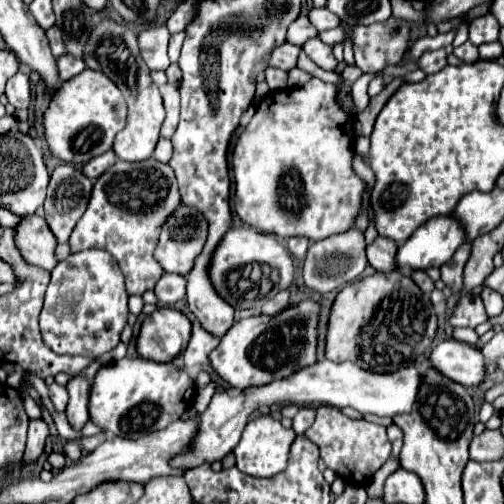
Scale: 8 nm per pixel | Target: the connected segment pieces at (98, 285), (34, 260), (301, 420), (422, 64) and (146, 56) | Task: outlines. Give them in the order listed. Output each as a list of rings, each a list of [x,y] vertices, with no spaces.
[[[83,250],[71,254],[51,270],[39,326],[43,342],[59,354],[91,356],[93,360],[111,352],[127,324],[125,280],[111,254],[103,250]]]
[[[27,214],[15,226],[15,248],[19,248],[27,264],[51,270],[57,264],[53,258],[55,246],[57,246],[55,236],[51,234],[47,222],[41,216]]]
[[[303,406],[303,408],[299,408],[297,416],[293,418],[293,430],[297,434],[303,434],[313,424],[313,420],[315,420],[315,410]]]
[[[427,50],[423,52],[423,56],[417,60],[417,66],[425,72],[425,74],[435,74],[441,68],[447,66],[447,52],[445,50]]]
[[[165,26],[157,28],[145,28],[137,36],[139,50],[143,62],[149,66],[149,70],[167,70],[169,56],[167,56],[167,44],[169,44],[169,32]]]

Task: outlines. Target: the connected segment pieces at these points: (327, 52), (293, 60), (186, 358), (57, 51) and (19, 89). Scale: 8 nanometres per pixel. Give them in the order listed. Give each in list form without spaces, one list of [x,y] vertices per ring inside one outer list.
[[[311,38],[303,44],[303,50],[305,54],[323,70],[335,70],[337,68],[337,60],[331,52],[331,46],[323,44],[319,38]]]
[[[281,44],[277,46],[273,52],[271,52],[271,58],[269,58],[269,66],[273,68],[281,68],[281,70],[291,70],[297,66],[297,56],[299,56],[299,46],[295,44]]]
[[[195,322],[195,324],[193,324],[191,342],[189,342],[189,346],[185,348],[185,352],[181,354],[185,368],[193,368],[193,366],[205,364],[205,362],[209,360],[209,354],[217,348],[217,344],[219,344],[219,338],[211,336],[209,332],[205,332],[205,330],[199,326],[199,322]]]
[[[53,26],[53,28],[49,28],[49,30],[47,30],[47,40],[49,40],[49,48],[51,48],[51,52],[53,52],[53,56],[55,56],[55,58],[57,58],[57,56],[61,56],[61,54],[65,54],[63,38],[61,38],[61,32],[59,32],[59,28],[57,28],[57,26]]]
[[[19,70],[15,76],[7,80],[5,96],[9,104],[13,104],[17,110],[25,110],[31,102],[31,86],[29,86],[29,74],[27,70]]]

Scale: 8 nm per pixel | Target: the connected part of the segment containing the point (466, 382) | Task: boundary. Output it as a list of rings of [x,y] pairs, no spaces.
[[[453,338],[439,342],[427,362],[437,372],[443,372],[443,376],[463,386],[477,386],[485,376],[481,350]]]

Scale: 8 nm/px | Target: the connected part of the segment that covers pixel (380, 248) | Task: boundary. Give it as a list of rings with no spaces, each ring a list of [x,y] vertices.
[[[377,238],[367,246],[367,260],[377,272],[391,272],[395,270],[395,252],[397,244],[393,240]]]

